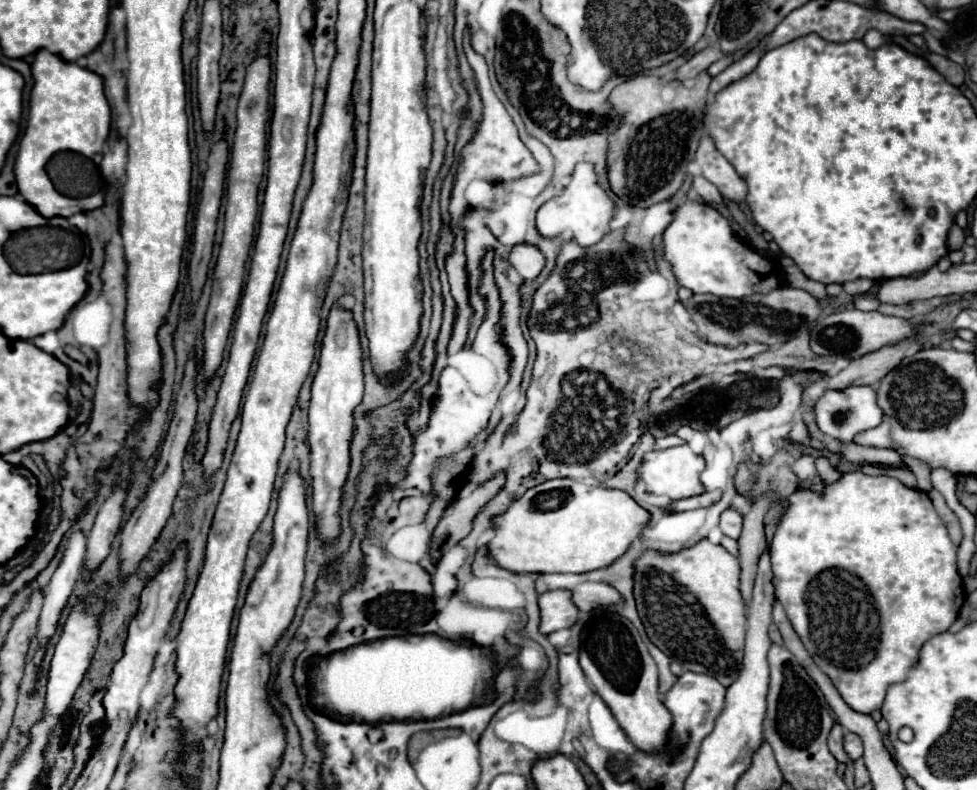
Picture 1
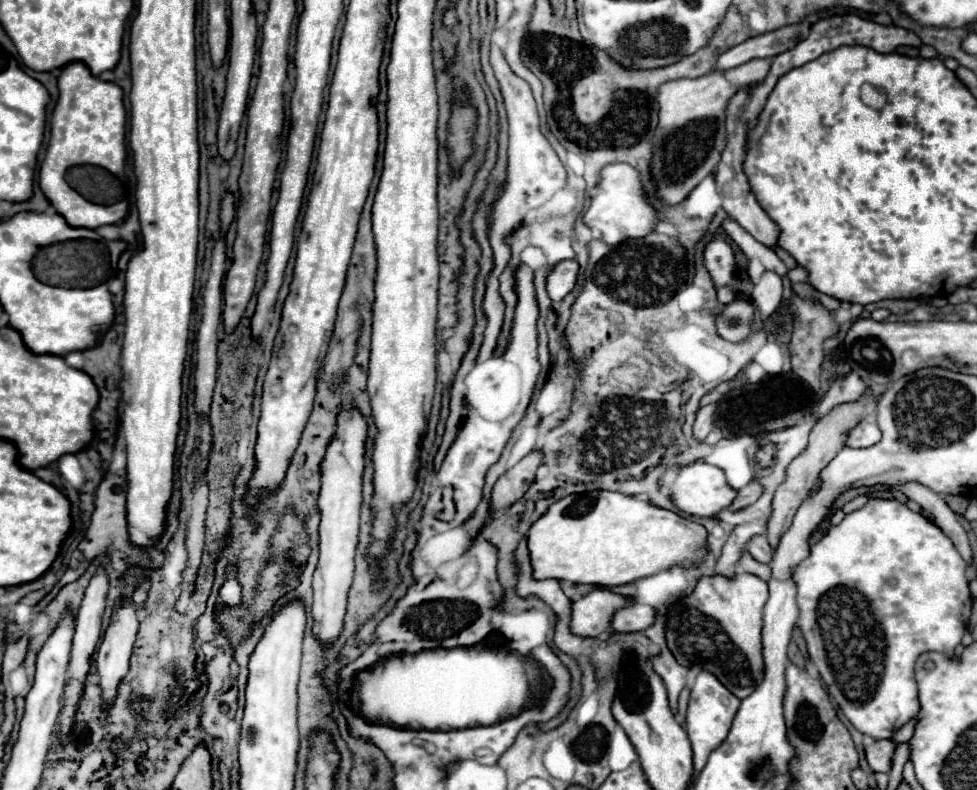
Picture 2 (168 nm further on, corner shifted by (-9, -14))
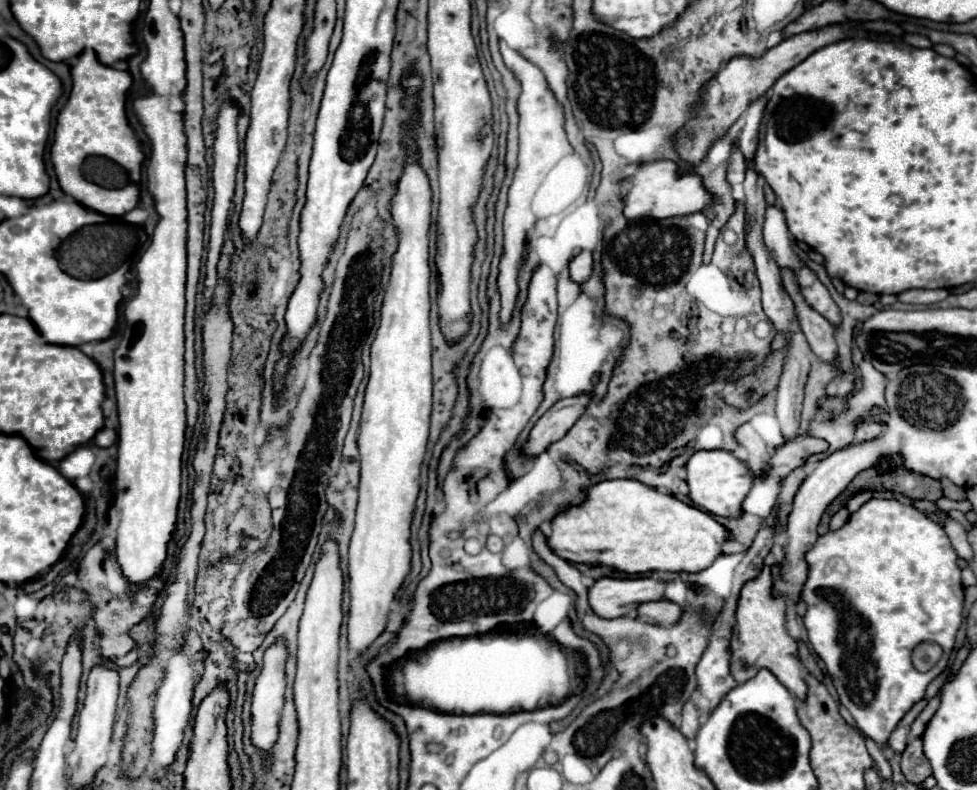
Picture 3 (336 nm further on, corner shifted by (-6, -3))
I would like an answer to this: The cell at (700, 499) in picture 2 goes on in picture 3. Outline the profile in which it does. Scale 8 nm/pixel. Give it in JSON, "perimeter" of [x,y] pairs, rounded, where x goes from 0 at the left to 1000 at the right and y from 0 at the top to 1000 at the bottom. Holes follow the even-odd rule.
{"perimeter":[[[730,568],[730,571],[713,571],[703,586],[703,611],[705,611],[705,629],[718,644],[738,652],[738,654],[758,654],[760,632],[765,629],[769,611],[771,611],[769,594],[756,584],[748,571]]]}

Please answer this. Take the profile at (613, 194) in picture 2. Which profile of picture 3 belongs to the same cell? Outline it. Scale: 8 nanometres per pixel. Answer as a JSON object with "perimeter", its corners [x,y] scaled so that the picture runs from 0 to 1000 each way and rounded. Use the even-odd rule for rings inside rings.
{"perimeter":[[[691,204],[660,206],[654,211],[650,222],[642,224],[642,229],[646,237],[640,242],[638,254],[640,254],[640,275],[644,277],[656,277],[656,275],[681,277],[691,272],[718,270],[732,254],[732,247],[720,234],[720,224],[709,216],[697,219]]]}

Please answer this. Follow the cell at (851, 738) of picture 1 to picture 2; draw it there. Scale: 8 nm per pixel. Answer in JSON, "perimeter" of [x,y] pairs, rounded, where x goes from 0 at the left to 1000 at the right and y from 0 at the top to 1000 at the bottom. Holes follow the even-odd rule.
{"perimeter":[[[895,937],[890,944],[884,947],[886,962],[895,977],[911,977],[911,962],[915,954],[913,937]]]}

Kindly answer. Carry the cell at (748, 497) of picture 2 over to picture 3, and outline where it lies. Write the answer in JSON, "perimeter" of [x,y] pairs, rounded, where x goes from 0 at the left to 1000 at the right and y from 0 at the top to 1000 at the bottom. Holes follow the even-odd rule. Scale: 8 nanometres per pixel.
{"perimeter":[[[818,551],[812,558],[806,558],[797,566],[797,571],[789,578],[787,591],[783,594],[783,601],[795,601],[806,604],[812,594],[820,591],[830,576],[838,576],[849,568],[849,561],[838,553]]]}

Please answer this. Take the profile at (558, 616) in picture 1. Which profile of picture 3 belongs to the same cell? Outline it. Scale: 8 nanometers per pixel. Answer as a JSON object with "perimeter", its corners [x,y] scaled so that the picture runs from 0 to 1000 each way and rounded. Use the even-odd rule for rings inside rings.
{"perimeter":[[[617,730],[603,746],[603,763],[613,781],[652,781],[652,768],[681,758],[683,735],[670,730]]]}

